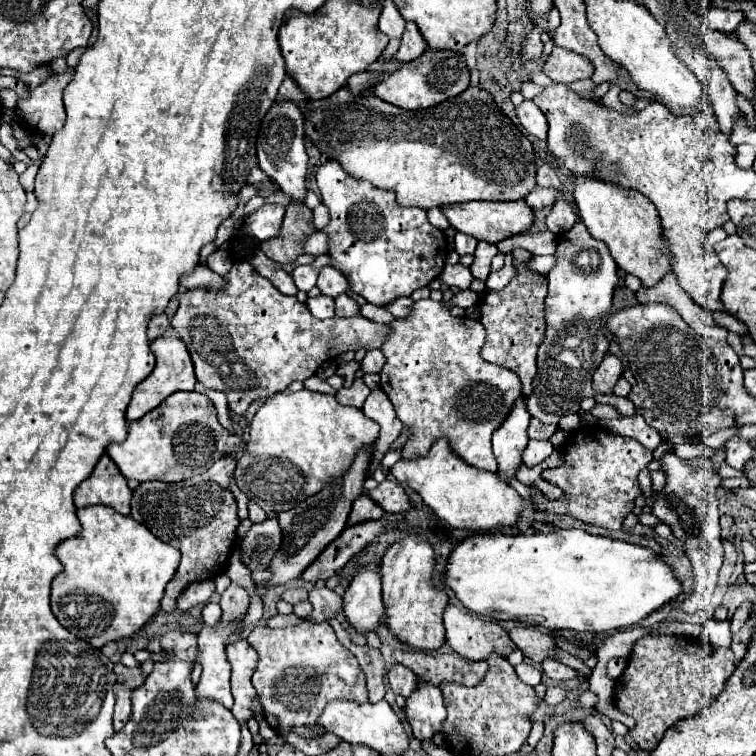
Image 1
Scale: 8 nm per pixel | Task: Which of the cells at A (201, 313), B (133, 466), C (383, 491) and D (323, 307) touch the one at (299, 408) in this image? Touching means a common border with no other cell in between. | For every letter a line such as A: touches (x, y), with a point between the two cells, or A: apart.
A: touches (275, 393)
B: touches (245, 446)
C: apart
D: apart

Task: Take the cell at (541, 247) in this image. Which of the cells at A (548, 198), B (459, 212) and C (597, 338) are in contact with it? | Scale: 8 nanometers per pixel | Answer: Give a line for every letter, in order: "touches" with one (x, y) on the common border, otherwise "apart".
A: apart
B: touches (511, 236)
C: touches (556, 245)

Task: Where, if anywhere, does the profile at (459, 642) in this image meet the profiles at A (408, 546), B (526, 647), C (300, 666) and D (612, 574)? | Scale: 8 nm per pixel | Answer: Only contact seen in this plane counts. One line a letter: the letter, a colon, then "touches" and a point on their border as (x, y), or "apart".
A: touches (443, 623)
B: touches (512, 640)
C: apart
D: touches (479, 615)

